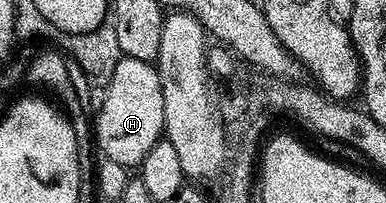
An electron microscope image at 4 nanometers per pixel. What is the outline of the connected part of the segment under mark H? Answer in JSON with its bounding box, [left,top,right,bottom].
[93,56,165,167]

